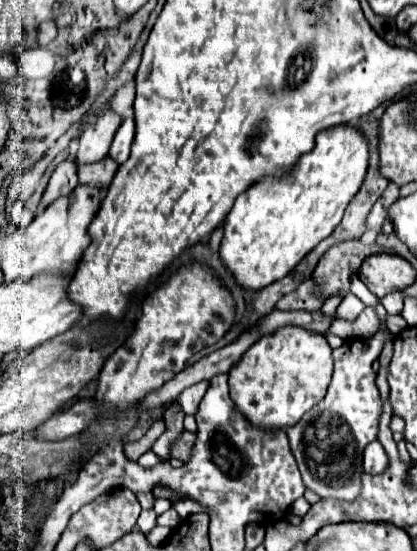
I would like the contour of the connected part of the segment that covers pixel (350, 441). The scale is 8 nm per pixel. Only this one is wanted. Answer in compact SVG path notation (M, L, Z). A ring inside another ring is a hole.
M375 332L369 338L349 338L343 346L333 350L335 372L327 396L315 404L295 426L287 426L285 432L289 436L291 452L299 464L305 486L317 492L321 498L341 498L353 500L361 490L361 460L363 448L377 440L379 432L379 416L383 410L383 398L380 396L371 362L379 358L385 342L389 340L387 332ZM303 438L339 438L337 444L321 444L319 452L309 448Z

